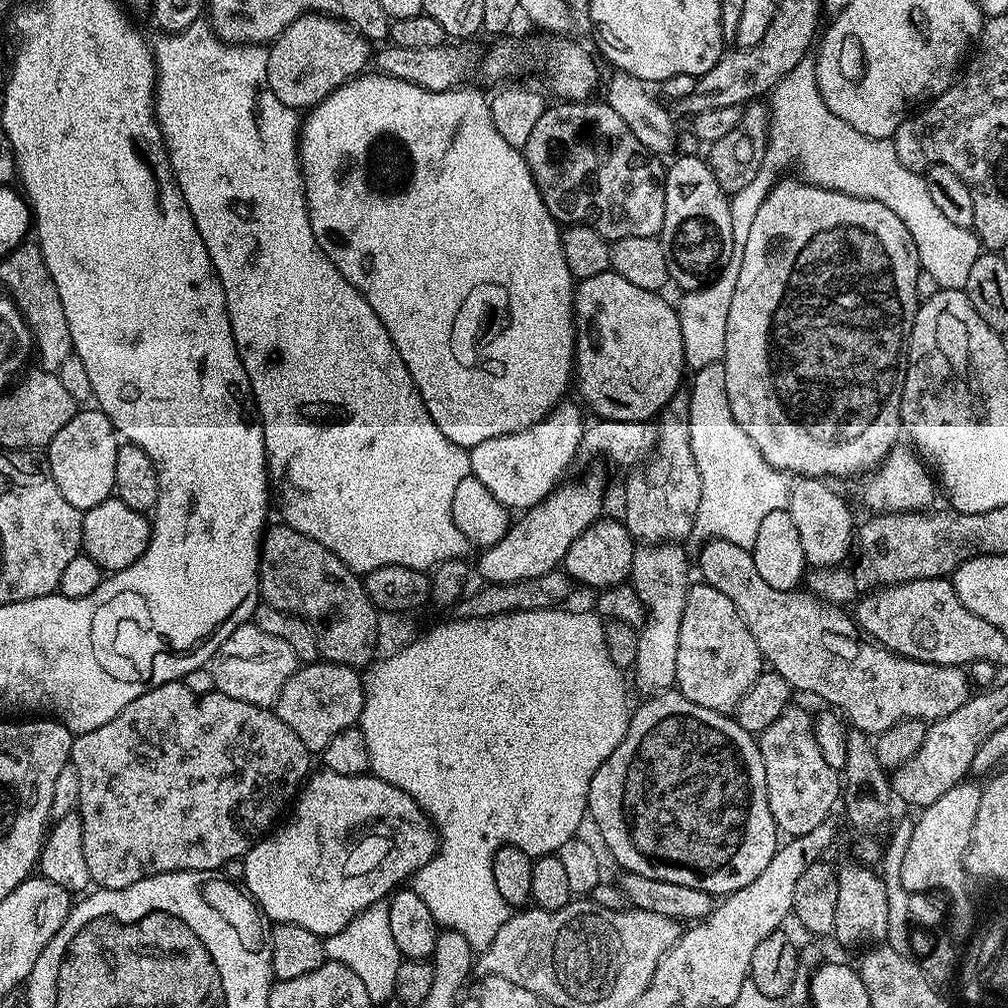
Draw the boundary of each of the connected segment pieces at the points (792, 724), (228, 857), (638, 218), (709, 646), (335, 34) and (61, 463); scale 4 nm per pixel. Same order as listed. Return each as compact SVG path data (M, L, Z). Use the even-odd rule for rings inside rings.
M789 706L770 726L766 726L764 732L759 733L758 743L762 754L762 766L766 766L766 798L770 806L770 814L774 818L777 829L785 832L785 837L810 834L814 826L822 826L829 823L832 807L837 807L842 796L842 776L836 768L827 760L825 749L818 746L816 729L814 727L813 713L808 713L804 708Z
M182 682L151 688L146 694L134 698L134 702L126 706L126 710L114 714L114 718L110 718L106 726L98 726L98 730L90 730L86 734L76 736L72 741L70 762L74 770L78 770L80 787L78 811L82 818L82 850L86 854L86 867L90 869L92 884L97 889L122 890L126 886L134 886L134 882L142 882L142 878L158 874L211 873L213 870L220 870L223 864L228 864L231 860L239 861L255 846L257 840L277 823L276 815L280 811L283 813L293 797L301 791L310 772L308 759L310 753L302 738L298 738L298 734L294 734L294 730L290 730L290 726L286 726L286 722L282 722L282 718L278 718L275 711L259 708L250 702L238 702L238 698L230 698L218 691L199 696L191 693Z
M556 102L553 108L552 105L545 107L542 118L538 118L534 130L530 130L530 138L522 151L538 186L538 194L542 194L542 202L546 202L546 210L550 210L561 225L583 222L609 242L631 236L659 237L666 210L665 165L660 165L656 161L659 159L630 134L630 126L614 114L609 104L592 103Z
M693 583L688 589L686 610L682 610L682 626L678 630L675 683L678 691L706 710L732 714L765 668L758 642L754 642L754 634L750 634L746 622L742 622L734 602L714 590L714 586Z
M309 14L307 16L303 16L302 18L298 18L290 26L286 26L286 30L282 30L282 34L277 36L275 40L271 41L270 47L268 48L268 65L266 66L268 85L270 86L270 90L274 90L274 94L278 98L278 102L282 102L286 106L290 106L291 108L297 110L311 110L315 108L317 104L321 104L321 102L323 102L324 99L327 98L332 91L334 91L334 89L341 88L347 80L351 80L361 75L361 73L367 69L364 68L367 64L369 67L370 52L368 56L368 48L370 48L369 41L365 40L351 24L345 24L343 20L337 20L334 16L322 16L319 14Z
M95 406L84 409L77 411L76 416L70 418L70 422L66 422L66 426L62 426L62 430L58 430L46 446L46 467L54 486L62 490L62 498L66 498L70 506L82 513L98 506L98 502L106 502L115 493L114 458L118 458L121 446L110 418L106 418L106 414Z

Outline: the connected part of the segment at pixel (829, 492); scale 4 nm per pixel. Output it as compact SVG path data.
M815 476L797 479L791 485L787 510L794 520L802 540L805 562L813 569L834 568L849 559L848 551L854 548L854 524L848 504L831 488L829 481Z

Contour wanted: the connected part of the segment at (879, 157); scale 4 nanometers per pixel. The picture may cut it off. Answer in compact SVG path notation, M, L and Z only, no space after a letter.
M811 59L798 62L798 66L794 66L794 70L790 70L790 74L786 74L786 78L782 78L782 82L772 89L768 120L764 161L754 180L730 196L730 216L736 216L736 252L730 249L727 260L742 264L740 248L746 248L746 237L750 235L758 206L762 206L766 194L793 164L800 171L797 172L799 179L805 184L850 194L854 198L882 202L882 206L894 210L894 214L906 222L910 238L914 238L922 271L932 275L940 289L964 289L974 262L982 254L979 236L972 228L954 226L954 222L949 222L942 215L930 190L926 190L923 175L898 162L891 139L870 138L854 130L850 122L842 122L842 118L826 106L816 85L816 65Z

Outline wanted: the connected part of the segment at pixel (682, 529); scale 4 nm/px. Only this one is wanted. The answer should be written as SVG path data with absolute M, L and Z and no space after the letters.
M684 390L677 392L668 403L667 411L659 417L656 446L643 465L644 472L632 470L627 473L622 522L633 541L641 545L684 542L692 535L701 501L702 477L691 450L690 430L685 419L688 414L688 395Z

